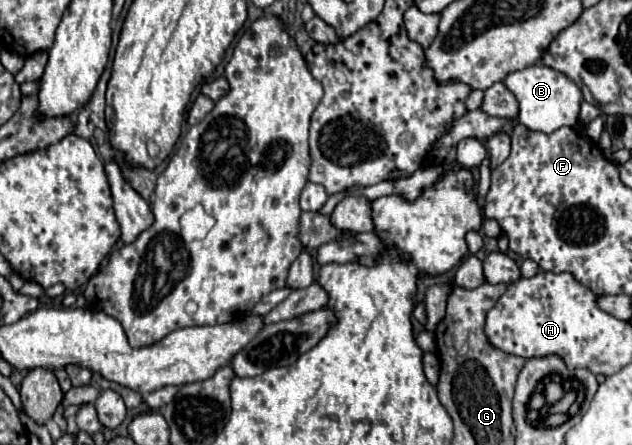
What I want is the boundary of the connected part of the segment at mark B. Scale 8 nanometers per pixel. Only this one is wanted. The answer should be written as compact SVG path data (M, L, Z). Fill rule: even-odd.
M531 65L531 67L525 67L521 71L509 73L509 77L503 83L517 97L519 123L523 123L531 131L553 133L563 125L565 127L577 125L583 95L579 91L579 87L563 73L557 73L555 69L549 69L545 65Z

